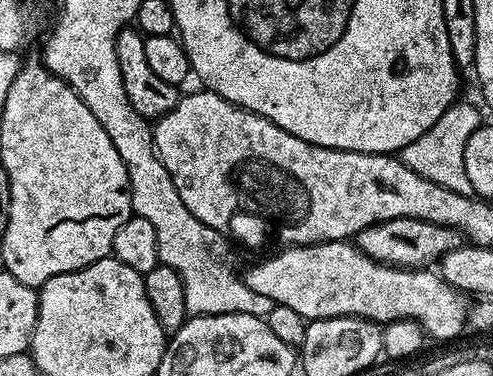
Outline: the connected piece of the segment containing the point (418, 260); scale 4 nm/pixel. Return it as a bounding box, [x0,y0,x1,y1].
[353,217,465,269]

